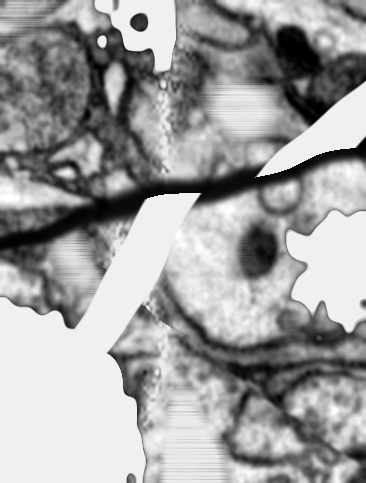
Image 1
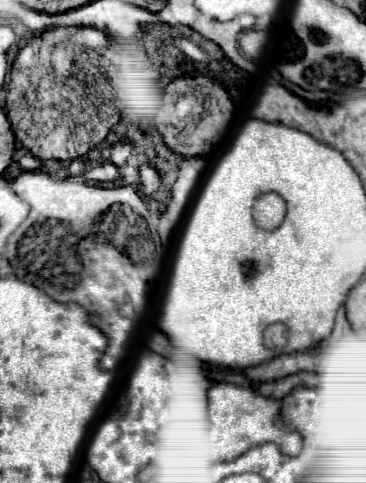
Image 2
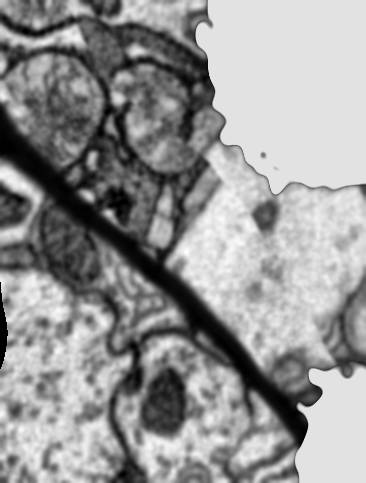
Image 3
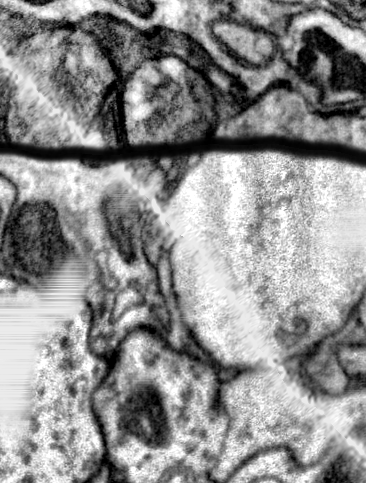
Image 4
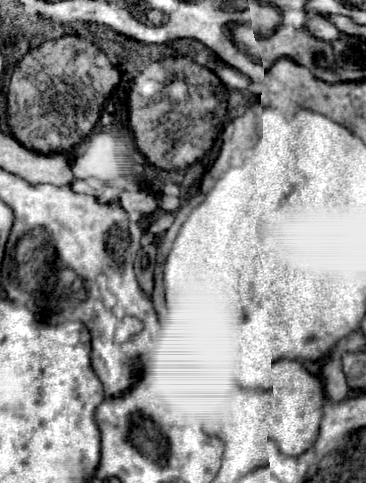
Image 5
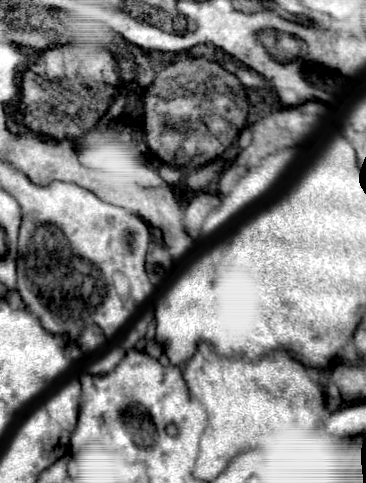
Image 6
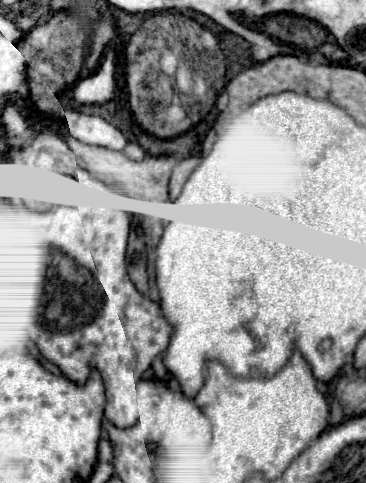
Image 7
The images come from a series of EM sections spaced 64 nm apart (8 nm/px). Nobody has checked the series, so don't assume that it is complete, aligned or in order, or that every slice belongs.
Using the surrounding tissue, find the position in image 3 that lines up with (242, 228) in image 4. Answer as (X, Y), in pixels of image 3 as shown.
(239, 279)

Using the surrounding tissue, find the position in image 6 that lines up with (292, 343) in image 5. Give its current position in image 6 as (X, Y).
(278, 342)

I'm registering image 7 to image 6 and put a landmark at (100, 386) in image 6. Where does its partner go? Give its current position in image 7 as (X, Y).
(122, 433)

